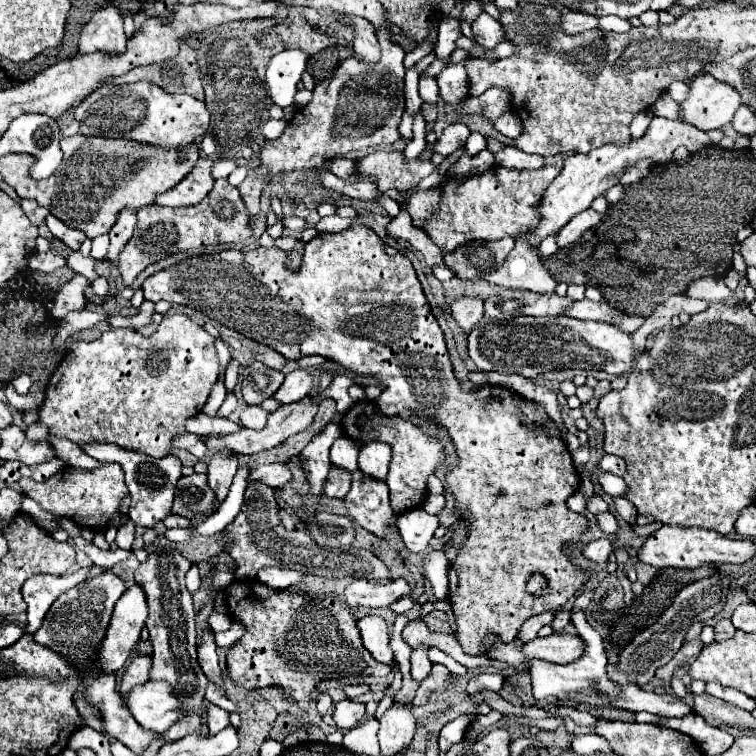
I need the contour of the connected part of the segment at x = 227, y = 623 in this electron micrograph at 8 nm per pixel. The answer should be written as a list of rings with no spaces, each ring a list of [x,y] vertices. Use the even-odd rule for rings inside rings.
[[[212,611],[208,617],[208,623],[210,623],[212,631],[228,631],[232,627],[232,619],[220,611]]]

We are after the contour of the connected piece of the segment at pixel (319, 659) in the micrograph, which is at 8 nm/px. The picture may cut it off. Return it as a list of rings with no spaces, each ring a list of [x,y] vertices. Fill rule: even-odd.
[[[256,577],[230,583],[224,589],[224,599],[228,615],[246,628],[240,641],[226,653],[228,675],[244,689],[276,685],[284,689],[286,695],[292,695],[300,709],[306,711],[312,701],[312,691],[320,681],[358,675],[386,677],[392,671],[366,651],[356,617],[344,603],[328,603],[332,619],[324,619],[324,615],[320,615],[320,597],[288,589],[270,589]]]

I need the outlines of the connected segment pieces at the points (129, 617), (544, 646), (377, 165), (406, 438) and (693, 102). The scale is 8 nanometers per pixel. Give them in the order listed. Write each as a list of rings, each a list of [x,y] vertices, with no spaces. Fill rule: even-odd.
[[[134,585],[130,589],[126,589],[126,593],[116,601],[110,625],[106,629],[104,639],[98,643],[96,647],[96,667],[104,673],[118,673],[124,663],[128,661],[130,653],[134,651],[138,639],[140,639],[140,631],[146,623],[148,617],[148,607],[146,607],[146,599],[144,599],[144,591],[140,591],[140,585]]]
[[[552,633],[550,637],[536,637],[524,645],[526,657],[540,657],[560,665],[578,661],[584,655],[584,651],[586,651],[586,641],[580,635]]]
[[[376,151],[362,159],[358,163],[358,169],[362,173],[372,173],[376,175],[376,187],[384,193],[388,189],[396,191],[408,191],[412,189],[420,179],[428,177],[436,165],[432,161],[422,161],[420,157],[406,163],[402,153],[396,151]]]
[[[360,401],[354,403],[348,413],[342,419],[342,431],[346,437],[358,441],[358,445],[366,445],[370,441],[382,441],[392,447],[392,461],[388,469],[386,485],[390,489],[390,505],[396,515],[418,509],[426,497],[426,483],[432,473],[444,463],[446,455],[438,441],[438,437],[424,433],[420,427],[416,427],[410,419],[402,419],[400,415],[384,417],[378,407],[372,401]]]
[[[708,73],[694,77],[688,87],[688,97],[678,103],[680,119],[700,131],[726,127],[732,121],[736,107],[740,107],[736,91]]]

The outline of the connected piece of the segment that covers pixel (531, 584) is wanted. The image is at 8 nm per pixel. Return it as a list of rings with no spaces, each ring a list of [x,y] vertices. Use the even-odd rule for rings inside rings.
[[[534,573],[530,579],[528,579],[528,583],[526,583],[526,591],[528,593],[532,593],[532,595],[544,595],[546,591],[548,591],[548,585],[546,585],[546,579],[540,575],[540,573]]]

